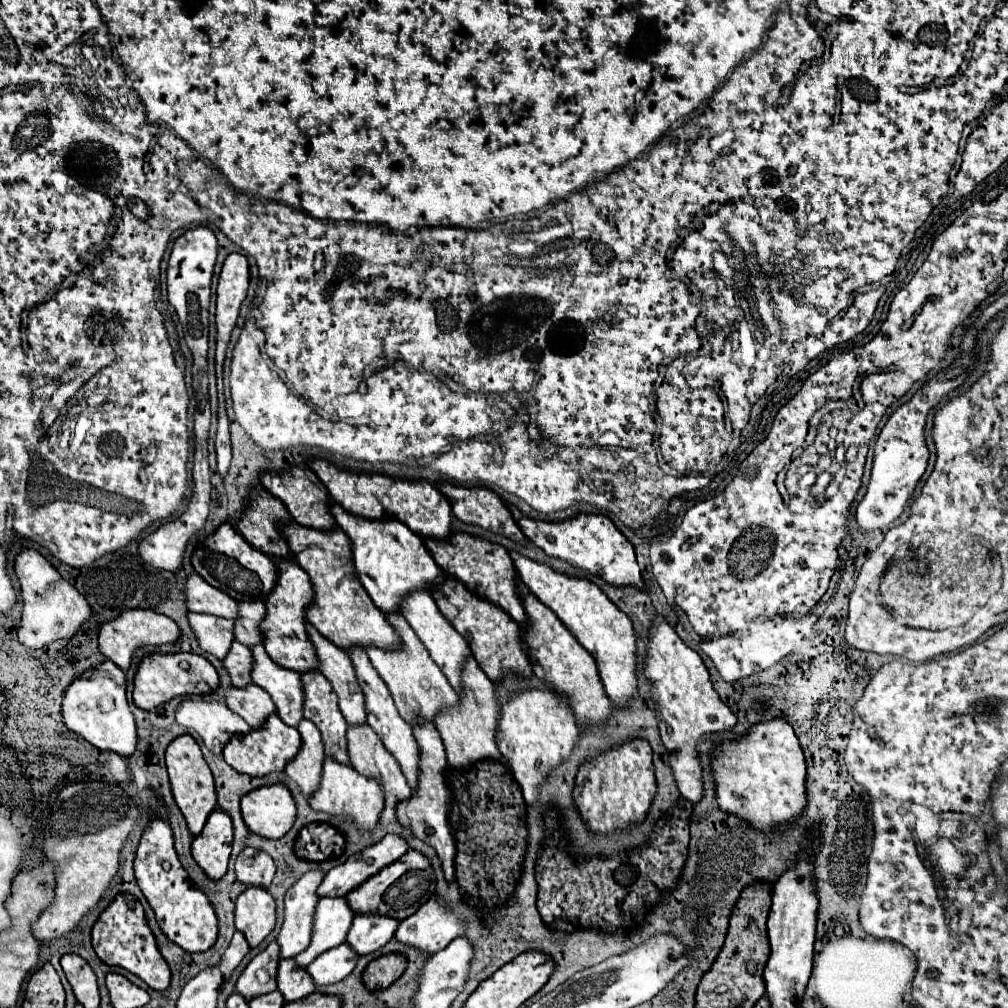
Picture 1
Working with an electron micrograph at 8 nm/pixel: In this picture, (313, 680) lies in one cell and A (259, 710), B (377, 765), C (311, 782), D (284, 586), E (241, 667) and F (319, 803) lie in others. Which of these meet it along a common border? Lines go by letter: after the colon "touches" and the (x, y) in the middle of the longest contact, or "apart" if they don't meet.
A: apart
B: touches (346, 745)
C: touches (320, 733)
D: touches (309, 670)
E: apart
F: touches (337, 760)

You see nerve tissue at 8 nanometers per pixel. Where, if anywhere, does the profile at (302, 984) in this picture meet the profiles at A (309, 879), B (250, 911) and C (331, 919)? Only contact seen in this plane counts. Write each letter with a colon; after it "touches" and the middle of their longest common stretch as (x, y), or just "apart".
A: touches (287, 958)
B: apart
C: touches (299, 964)

